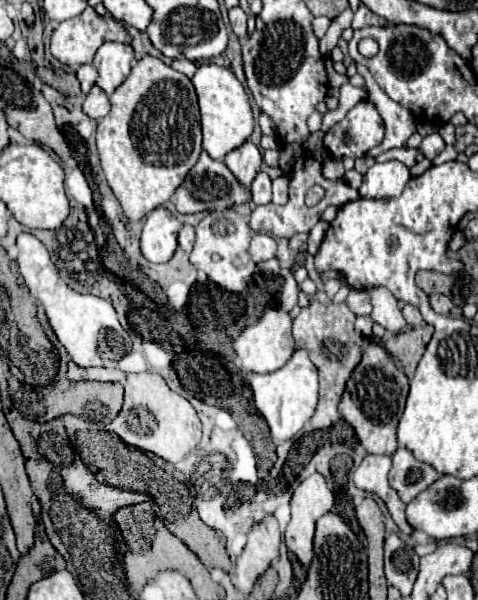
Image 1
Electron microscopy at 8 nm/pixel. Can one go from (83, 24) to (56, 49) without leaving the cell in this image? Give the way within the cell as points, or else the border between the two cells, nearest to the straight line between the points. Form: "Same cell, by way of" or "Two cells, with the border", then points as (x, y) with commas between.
Same cell, by way of (73, 43)

